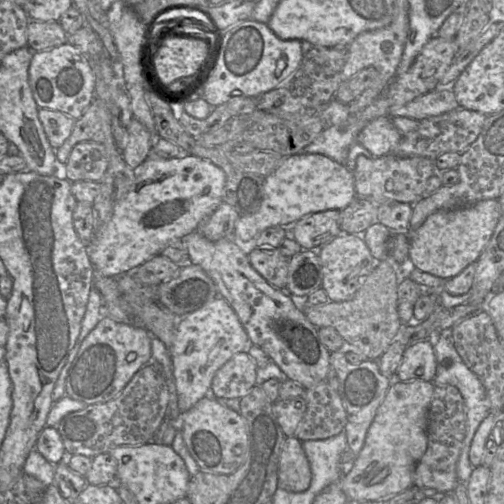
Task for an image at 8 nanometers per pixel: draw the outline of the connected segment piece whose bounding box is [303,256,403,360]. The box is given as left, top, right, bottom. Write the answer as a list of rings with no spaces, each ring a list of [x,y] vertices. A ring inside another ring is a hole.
[[[389,256],[376,261],[373,270],[363,279],[355,294],[346,301],[328,301],[322,305],[304,306],[303,312],[307,320],[316,328],[332,327],[342,339],[358,349],[358,353],[368,360],[377,360],[397,337],[403,327],[397,311],[397,276],[389,265]]]

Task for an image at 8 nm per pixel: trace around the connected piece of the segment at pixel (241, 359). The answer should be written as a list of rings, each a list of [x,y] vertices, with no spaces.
[[[249,353],[235,354],[216,371],[210,394],[216,398],[241,399],[256,385],[257,369]]]

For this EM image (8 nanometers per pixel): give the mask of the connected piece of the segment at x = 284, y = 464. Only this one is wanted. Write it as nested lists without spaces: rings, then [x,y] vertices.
[[[295,436],[286,437],[279,459],[278,487],[288,492],[303,492],[309,488],[311,478],[310,464],[302,442]]]

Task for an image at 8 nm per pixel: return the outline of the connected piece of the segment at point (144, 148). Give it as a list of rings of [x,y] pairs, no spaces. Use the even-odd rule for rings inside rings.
[[[133,117],[127,132],[127,143],[122,150],[125,162],[135,170],[146,160],[151,148],[153,148],[153,135],[139,120]]]

